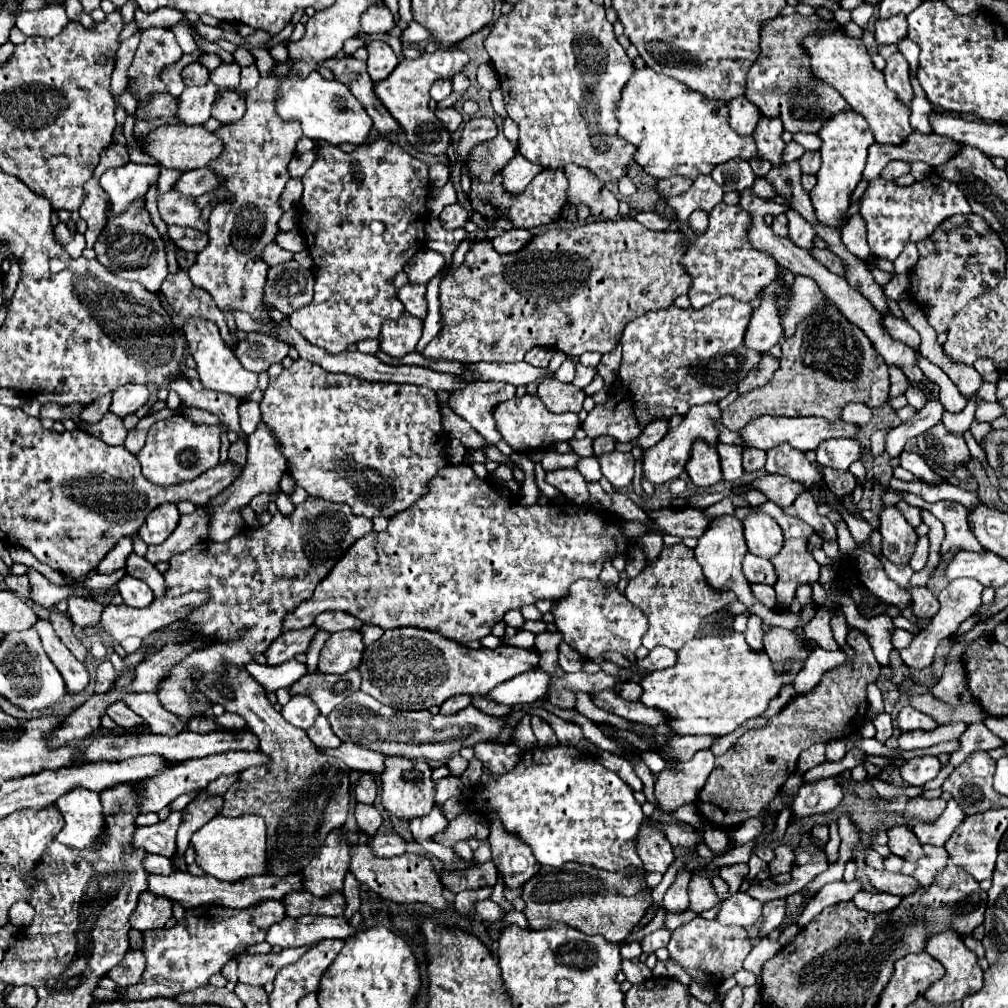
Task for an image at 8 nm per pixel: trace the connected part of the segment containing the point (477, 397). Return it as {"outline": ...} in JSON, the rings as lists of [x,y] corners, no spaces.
{"outline":[[[472,382],[464,390],[452,394],[448,406],[462,416],[488,444],[498,444],[500,432],[496,430],[492,408],[498,402],[510,400],[516,394],[516,386],[500,384],[500,382]]]}

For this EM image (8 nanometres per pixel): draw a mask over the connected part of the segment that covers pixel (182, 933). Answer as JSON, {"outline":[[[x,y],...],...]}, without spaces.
{"outline":[[[278,900],[258,902],[248,908],[226,908],[226,906],[196,906],[188,908],[186,916],[174,928],[146,930],[142,934],[142,954],[146,968],[136,986],[116,988],[118,1000],[150,1000],[150,998],[176,998],[178,994],[192,992],[208,984],[212,974],[218,974],[226,960],[242,952],[244,948],[264,942],[268,926],[284,918],[284,906]]]}

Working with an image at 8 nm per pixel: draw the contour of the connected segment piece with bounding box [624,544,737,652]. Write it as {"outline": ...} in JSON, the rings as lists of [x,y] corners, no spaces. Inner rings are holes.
{"outline":[[[684,544],[664,546],[662,552],[660,552],[660,556],[658,556],[658,560],[656,560],[656,564],[644,568],[636,578],[630,578],[630,580],[628,580],[628,586],[626,586],[624,594],[626,594],[626,598],[628,598],[636,608],[640,608],[640,610],[648,616],[648,632],[644,634],[642,644],[644,644],[648,650],[652,650],[652,648],[656,648],[656,646],[662,644],[662,646],[668,646],[668,648],[672,648],[672,650],[676,650],[676,652],[678,652],[688,640],[694,638],[694,632],[696,632],[700,626],[714,628],[718,622],[724,620],[724,618],[720,618],[720,620],[710,620],[710,622],[704,624],[702,618],[714,616],[716,612],[720,612],[720,608],[722,608],[724,604],[729,604],[737,600],[733,591],[726,590],[717,593],[706,584],[704,572],[700,570],[700,564],[698,564],[696,558],[694,558],[694,550],[688,548],[688,546],[684,546]]]}

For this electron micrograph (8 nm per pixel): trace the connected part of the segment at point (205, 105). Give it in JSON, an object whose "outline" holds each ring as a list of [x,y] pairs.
{"outline":[[[210,80],[200,88],[186,88],[180,96],[178,118],[186,126],[204,124],[210,118],[210,108],[216,98],[216,92],[218,92],[218,88]]]}

